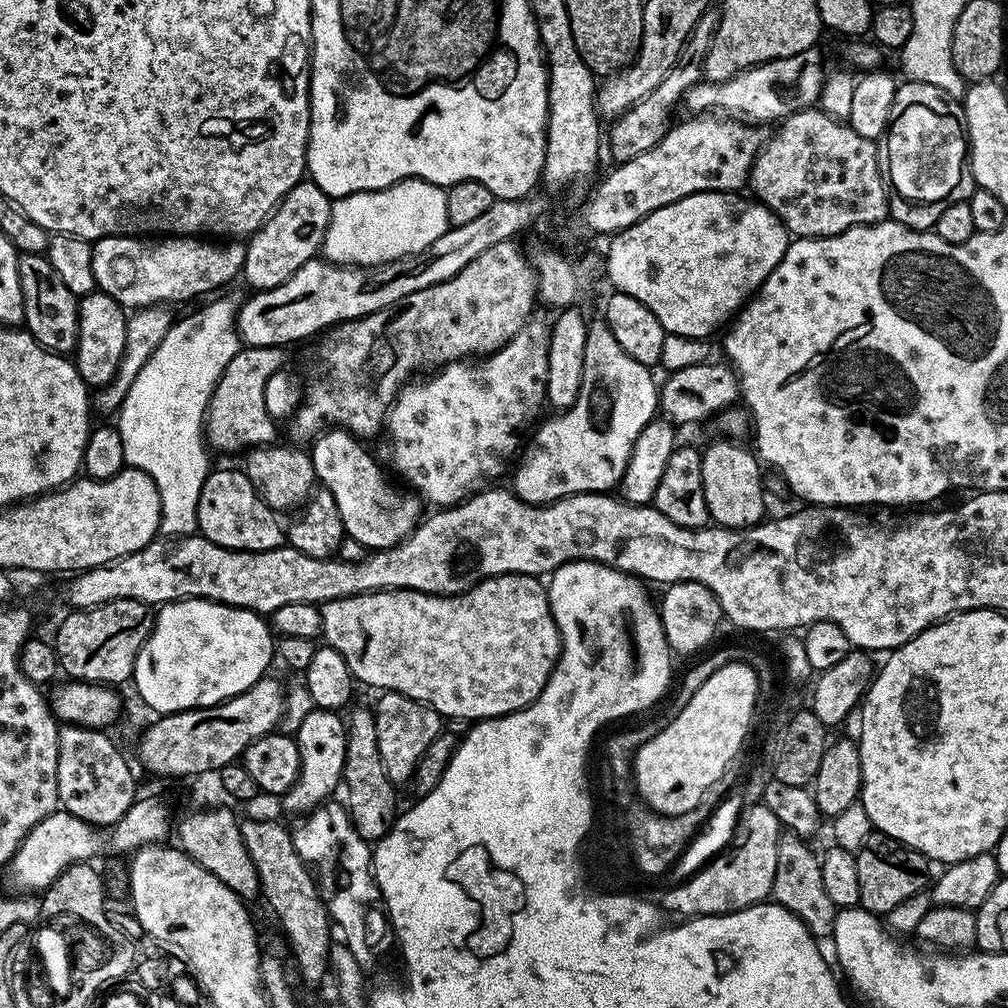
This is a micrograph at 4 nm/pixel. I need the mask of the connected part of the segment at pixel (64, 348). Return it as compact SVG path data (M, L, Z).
M20 254L18 262L18 286L22 286L24 303L23 327L39 344L51 352L75 353L78 342L78 298L69 290L62 277L50 266L47 255Z

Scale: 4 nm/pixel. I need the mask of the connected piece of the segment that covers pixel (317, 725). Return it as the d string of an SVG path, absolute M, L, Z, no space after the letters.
M313 707L294 733L294 739L300 755L300 773L290 790L284 793L282 803L288 812L307 814L313 808L319 808L329 799L335 788L341 787L346 762L346 720L340 712L331 712L325 708Z

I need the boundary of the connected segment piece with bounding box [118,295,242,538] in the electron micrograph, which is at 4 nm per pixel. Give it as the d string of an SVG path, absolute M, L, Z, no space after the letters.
M219 296L212 298L217 300L209 299L205 308L181 320L179 317L170 326L170 330L166 330L166 338L158 342L158 350L154 350L146 366L138 370L138 378L134 378L134 386L130 386L118 413L125 465L150 474L154 486L158 486L160 532L168 538L190 536L197 531L198 494L202 494L202 486L210 471L204 417L220 375L226 370L230 358L234 358L234 354L238 354L242 347L240 333L236 331L236 313L240 310L241 297Z

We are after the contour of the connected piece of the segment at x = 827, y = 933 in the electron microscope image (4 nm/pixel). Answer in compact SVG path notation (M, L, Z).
M795 834L781 835L778 842L778 870L774 874L774 886L771 899L781 904L790 914L794 914L804 923L812 935L817 938L831 937L836 921L837 909L834 902L826 894L826 886L822 886L822 866L820 856L812 853L807 839Z

